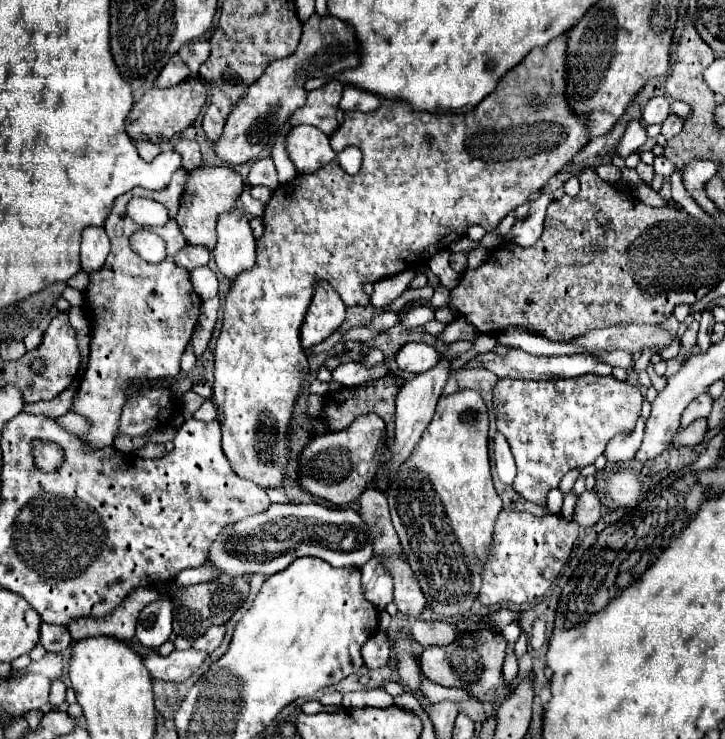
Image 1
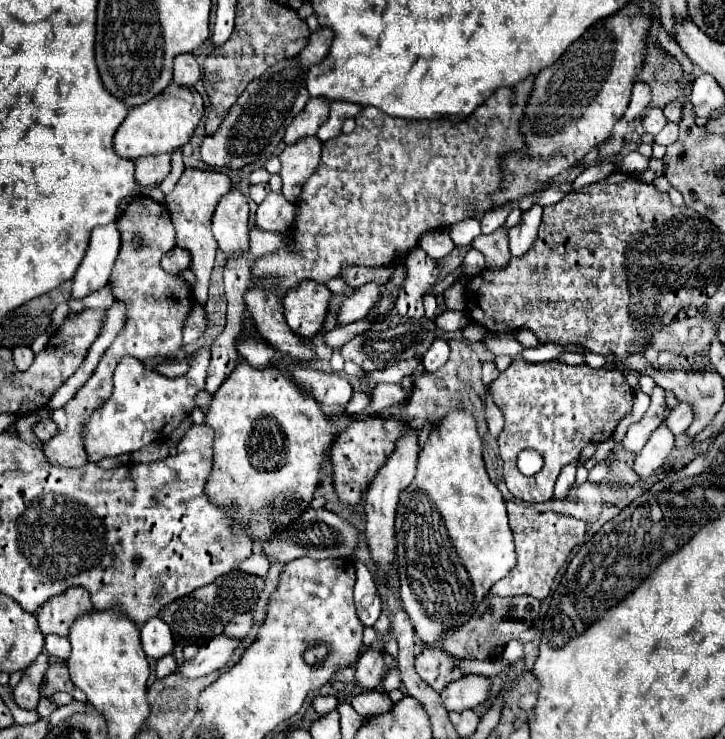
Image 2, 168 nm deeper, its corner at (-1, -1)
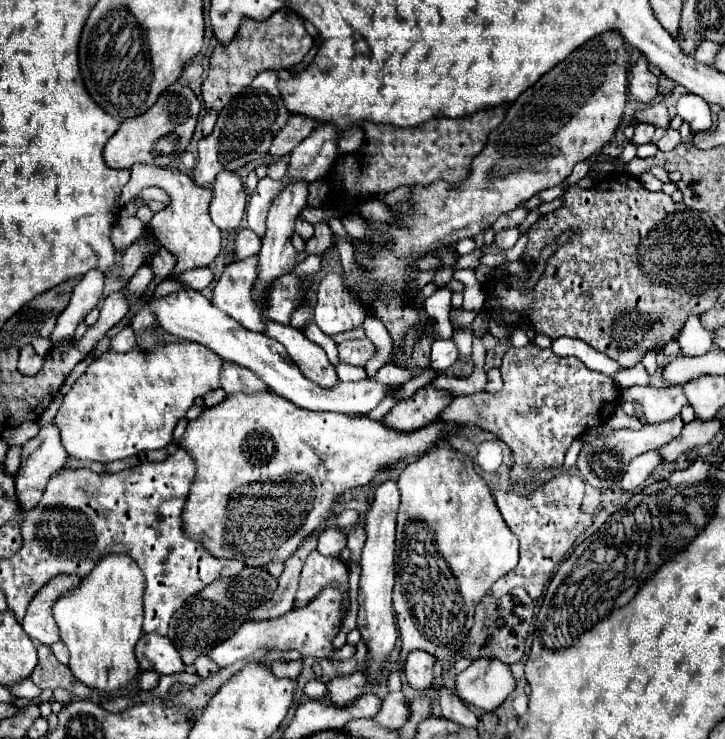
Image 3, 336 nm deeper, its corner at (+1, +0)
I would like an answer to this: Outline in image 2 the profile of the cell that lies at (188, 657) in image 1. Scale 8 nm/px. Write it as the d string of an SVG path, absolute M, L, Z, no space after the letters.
M218 635L218 637L210 639L210 641L206 641L200 647L200 651L198 651L198 655L194 659L186 659L184 663L180 663L176 673L186 677L186 679L204 677L204 675L224 667L230 661L230 657L232 657L234 649L238 647L238 643L240 643L238 639Z

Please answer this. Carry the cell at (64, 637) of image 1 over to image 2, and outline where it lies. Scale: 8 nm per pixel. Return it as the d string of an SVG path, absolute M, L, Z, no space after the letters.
M46 635L46 653L48 655L54 655L54 657L60 657L60 659L68 659L70 655L70 641L66 637L60 637L60 635Z

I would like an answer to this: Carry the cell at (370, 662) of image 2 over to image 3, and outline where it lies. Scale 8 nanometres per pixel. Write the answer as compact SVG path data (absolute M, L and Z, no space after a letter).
M354 672L350 676L340 676L340 678L336 676L332 682L328 682L330 702L336 708L348 706L348 704L352 704L354 700L358 700L362 696L364 686L366 686L366 680L364 680L362 672Z

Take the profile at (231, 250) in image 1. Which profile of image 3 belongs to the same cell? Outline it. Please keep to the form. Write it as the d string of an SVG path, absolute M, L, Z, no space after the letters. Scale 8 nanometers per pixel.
M220 172L212 184L212 192L214 192L212 202L210 202L212 222L224 230L236 230L240 226L244 210L246 210L246 192L244 192L240 176L236 172Z

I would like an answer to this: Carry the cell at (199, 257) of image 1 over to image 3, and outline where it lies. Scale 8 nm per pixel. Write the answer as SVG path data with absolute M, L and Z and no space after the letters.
M160 248L158 254L154 254L154 256L150 258L148 264L150 264L152 272L154 272L154 282L152 282L152 286L150 286L150 290L154 290L156 284L160 284L162 280L166 280L166 278L170 276L170 272L172 272L174 266L176 266L176 260L174 260L174 256L172 256L168 250Z

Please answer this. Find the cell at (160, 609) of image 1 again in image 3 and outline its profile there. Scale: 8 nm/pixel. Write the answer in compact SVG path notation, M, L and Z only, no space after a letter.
M144 634L136 644L136 658L140 664L140 670L152 670L160 676L164 674L176 674L184 672L184 662L180 660L180 654L176 652L174 644L156 634Z

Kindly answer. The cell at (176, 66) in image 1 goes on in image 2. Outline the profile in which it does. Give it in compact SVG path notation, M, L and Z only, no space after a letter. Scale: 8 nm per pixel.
M182 53L174 57L174 77L172 81L176 85L184 87L194 87L194 83L200 79L202 71L198 65L198 59L192 53Z

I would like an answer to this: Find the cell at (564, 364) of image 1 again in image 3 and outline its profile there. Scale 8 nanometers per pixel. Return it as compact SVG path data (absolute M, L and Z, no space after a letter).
M492 368L488 370L488 384L486 384L486 392L498 392L502 388L502 378L500 378L500 370Z

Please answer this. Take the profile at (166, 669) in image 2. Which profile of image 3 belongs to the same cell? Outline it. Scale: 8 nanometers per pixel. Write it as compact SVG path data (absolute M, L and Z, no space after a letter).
M142 672L140 676L138 676L138 686L140 686L140 690L154 690L156 688L156 684L158 684L158 674L154 674L154 672Z

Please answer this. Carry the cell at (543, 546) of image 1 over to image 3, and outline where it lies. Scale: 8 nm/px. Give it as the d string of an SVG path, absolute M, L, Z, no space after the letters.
M558 474L542 486L534 488L530 494L516 494L512 490L492 490L496 506L508 524L508 528L520 540L520 562L518 566L502 576L492 586L492 596L500 598L512 588L522 586L530 598L540 598L544 586L550 582L558 562L570 554L576 538L592 524L592 516L580 510L584 496L584 482L578 476Z

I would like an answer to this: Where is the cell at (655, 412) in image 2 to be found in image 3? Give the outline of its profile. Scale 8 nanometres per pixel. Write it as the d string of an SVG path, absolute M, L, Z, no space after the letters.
M632 386L620 390L620 403L638 401L644 406L648 424L658 424L672 420L688 404L682 386L672 388L652 388L652 386Z

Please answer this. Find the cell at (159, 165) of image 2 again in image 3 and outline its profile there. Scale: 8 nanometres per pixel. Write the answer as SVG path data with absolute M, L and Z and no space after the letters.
M138 164L130 170L130 180L124 188L148 188L158 186L168 192L172 198L172 210L174 220L166 220L164 236L158 236L160 244L176 258L174 274L182 274L192 268L208 266L220 252L220 228L216 228L208 214L208 204L212 200L212 190L204 186L196 186L190 176L182 172L170 172L166 168L148 168L144 164Z

